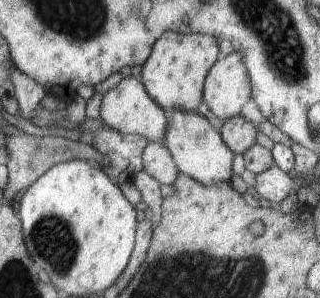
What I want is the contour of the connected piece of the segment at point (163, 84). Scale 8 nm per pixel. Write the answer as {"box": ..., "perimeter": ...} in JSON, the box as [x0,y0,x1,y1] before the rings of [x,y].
{"box":[140,32,220,114],"perimeter":[[[164,32],[141,65],[140,82],[146,93],[168,114],[172,110],[194,111],[203,101],[203,81],[210,66],[220,57],[217,39],[208,34]]]}

